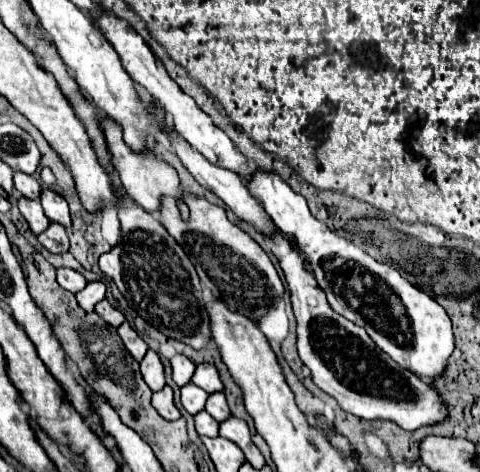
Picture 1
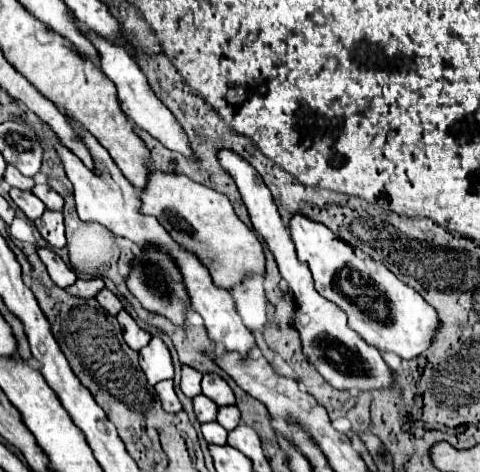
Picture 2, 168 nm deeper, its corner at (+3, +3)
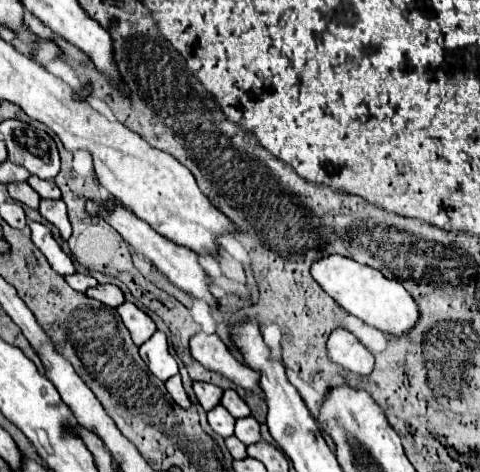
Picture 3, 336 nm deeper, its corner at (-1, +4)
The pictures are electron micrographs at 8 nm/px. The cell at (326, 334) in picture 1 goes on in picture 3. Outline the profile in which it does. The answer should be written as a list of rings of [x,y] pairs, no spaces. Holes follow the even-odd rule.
[[[335,328],[329,334],[327,354],[333,364],[339,364],[341,368],[359,376],[369,376],[375,366],[373,354],[359,342],[357,336],[343,328]]]

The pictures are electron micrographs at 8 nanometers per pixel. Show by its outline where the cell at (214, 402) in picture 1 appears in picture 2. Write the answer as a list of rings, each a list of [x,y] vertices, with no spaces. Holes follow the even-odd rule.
[[[235,405],[231,407],[221,407],[219,413],[217,413],[217,421],[219,425],[223,425],[227,431],[233,431],[239,423],[241,423],[241,413]]]

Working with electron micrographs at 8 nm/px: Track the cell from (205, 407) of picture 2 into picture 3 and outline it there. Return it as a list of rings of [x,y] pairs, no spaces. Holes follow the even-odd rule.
[[[217,404],[211,412],[207,412],[207,420],[209,420],[209,426],[223,438],[233,434],[233,416],[229,416],[229,412],[225,412],[221,404]]]

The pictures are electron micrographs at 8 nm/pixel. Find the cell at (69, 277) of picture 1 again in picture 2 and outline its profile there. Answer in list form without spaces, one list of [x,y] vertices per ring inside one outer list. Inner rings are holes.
[[[37,247],[37,253],[39,253],[41,261],[45,263],[45,267],[47,267],[47,271],[49,271],[49,275],[51,275],[51,279],[53,279],[55,285],[59,285],[59,287],[65,289],[67,285],[75,283],[75,279],[77,279],[75,271],[57,253],[53,253],[47,247]]]

